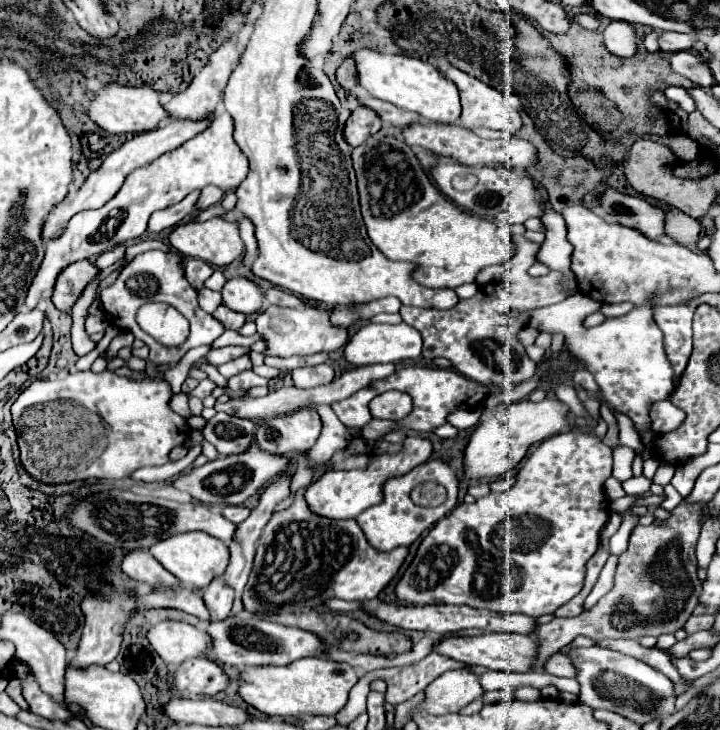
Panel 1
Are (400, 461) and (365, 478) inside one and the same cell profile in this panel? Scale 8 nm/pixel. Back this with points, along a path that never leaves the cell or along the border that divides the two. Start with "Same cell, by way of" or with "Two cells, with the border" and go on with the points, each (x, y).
Same cell, by way of (382, 473)

